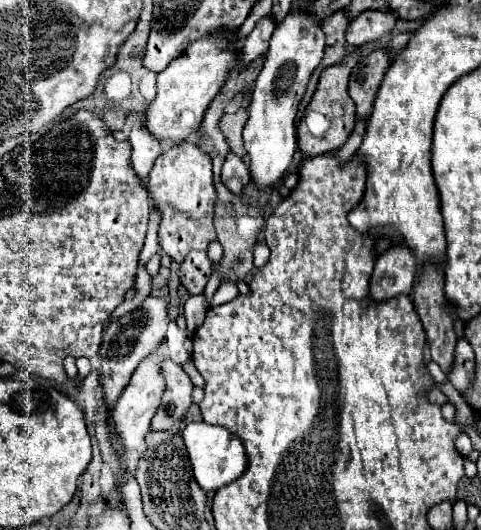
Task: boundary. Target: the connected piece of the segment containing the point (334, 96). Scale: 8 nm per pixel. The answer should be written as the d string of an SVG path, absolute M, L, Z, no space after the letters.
M355 50L353 54L345 56L339 64L323 70L319 84L317 84L317 92L311 98L311 102L297 126L299 150L305 156L319 156L325 152L339 150L345 144L345 140L349 138L353 124L355 124L355 104L347 92L347 80L349 80L351 70L355 68L355 62L359 62L359 60L361 60L361 54Z

